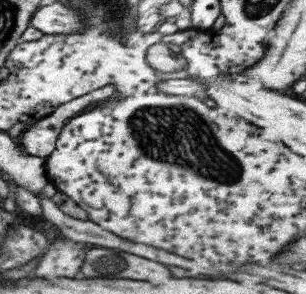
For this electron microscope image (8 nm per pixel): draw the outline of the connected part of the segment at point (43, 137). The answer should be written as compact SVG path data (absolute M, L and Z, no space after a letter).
M104 86L75 100L66 102L66 104L62 104L56 110L50 112L48 116L42 118L42 120L33 121L30 126L26 127L17 140L18 146L26 154L35 157L45 159L47 156L51 156L58 136L62 132L62 127L67 124L67 120L84 112L94 102L108 100L116 92L114 86Z

